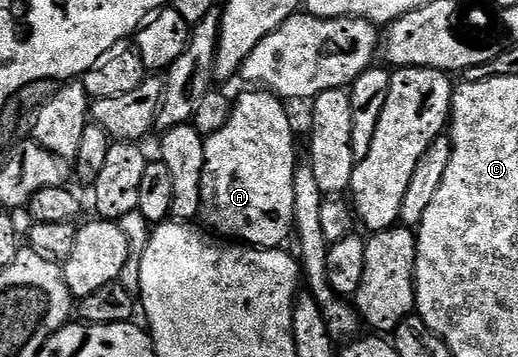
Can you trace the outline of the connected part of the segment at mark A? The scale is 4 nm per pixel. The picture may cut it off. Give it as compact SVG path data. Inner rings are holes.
M246 88L239 98L233 99L230 115L228 116L228 124L224 124L224 128L220 128L220 132L209 135L206 138L206 147L204 148L204 172L200 180L200 222L207 231L215 230L218 234L223 234L223 239L237 240L239 243L245 244L251 248L261 248L264 250L272 250L283 245L282 241L286 237L291 237L294 230L294 193L292 192L292 180L294 179L294 167L296 165L296 157L294 158L294 126L290 123L290 114L286 111L287 103L278 95L270 93L268 90L261 88Z

